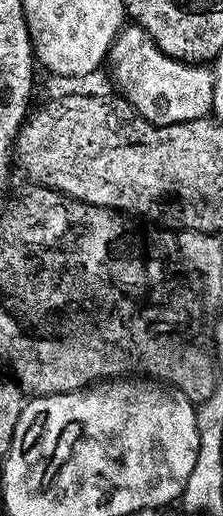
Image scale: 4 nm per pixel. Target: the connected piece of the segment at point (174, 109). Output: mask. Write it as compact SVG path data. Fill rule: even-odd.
M131 25L120 30L109 55L111 75L120 93L135 106L136 113L140 115L138 118L144 124L169 127L198 118L195 113L195 95L187 95L187 83L183 83L183 79L175 79L178 61L160 51L138 26Z

